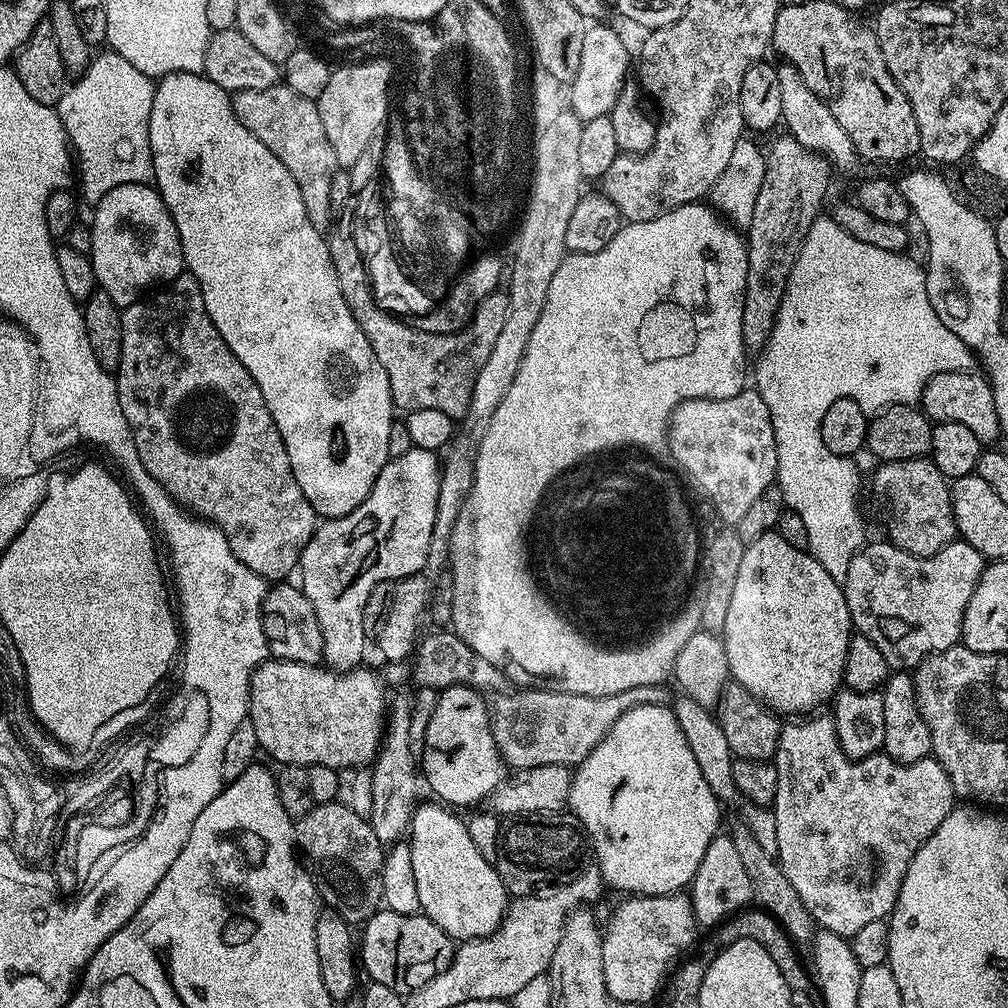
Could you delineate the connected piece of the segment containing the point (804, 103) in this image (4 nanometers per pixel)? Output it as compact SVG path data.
M784 62L776 69L778 82L782 90L781 121L787 135L792 136L802 146L816 152L817 155L829 161L831 167L838 173L848 172L858 163L856 147L850 142L850 134L838 126L838 118L830 113L830 108L802 81L796 67Z

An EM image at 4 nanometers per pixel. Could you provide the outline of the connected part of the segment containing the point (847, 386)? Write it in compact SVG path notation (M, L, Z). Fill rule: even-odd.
M821 214L810 226L810 234L806 234L806 242L792 267L792 273L777 308L767 344L764 345L759 356L760 361L756 364L754 390L762 398L762 402L766 402L766 410L770 410L770 422L774 426L778 487L784 492L785 505L791 511L797 512L802 518L802 522L806 522L807 551L812 553L813 558L822 566L822 570L826 570L826 574L830 574L830 578L843 582L846 578L846 570L850 570L852 555L864 547L866 537L864 537L863 522L856 520L855 482L852 480L816 480L816 460L812 457L812 451L818 448L818 421L822 418L822 414L826 414L826 410L830 410L830 406L834 402L838 402L838 398L850 398L869 414L882 412L891 404L915 405L921 394L924 393L924 387L929 378L939 372L969 371L973 367L972 360L974 364L974 354L968 349L966 342L962 342L962 338L958 338L958 334L946 330L942 318L938 318L938 314L934 314L934 306L930 306L930 298L926 294L926 278L921 261L919 264L918 261L911 260L904 252L878 250L878 246L870 246L867 242L858 242L858 238L854 238L854 234L848 234L846 230L842 230L842 226L838 226L838 222L834 222L831 215Z

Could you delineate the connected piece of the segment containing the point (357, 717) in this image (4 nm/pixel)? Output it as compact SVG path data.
M275 658L265 660L252 672L252 681L248 683L247 719L254 726L254 734L258 734L261 749L265 753L268 751L277 760L277 765L297 764L306 769L310 766L363 769L376 759L386 729L385 681L380 681L367 666L340 672L331 672L324 667Z

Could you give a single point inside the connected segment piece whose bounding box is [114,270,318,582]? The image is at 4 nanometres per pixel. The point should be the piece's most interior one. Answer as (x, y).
(199, 423)

